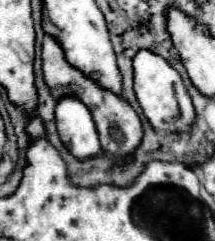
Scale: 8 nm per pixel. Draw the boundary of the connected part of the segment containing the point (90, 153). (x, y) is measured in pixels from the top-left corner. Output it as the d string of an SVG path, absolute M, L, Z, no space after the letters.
M63 97L55 109L57 131L63 145L79 161L89 161L99 155L101 145L89 109L75 97Z

